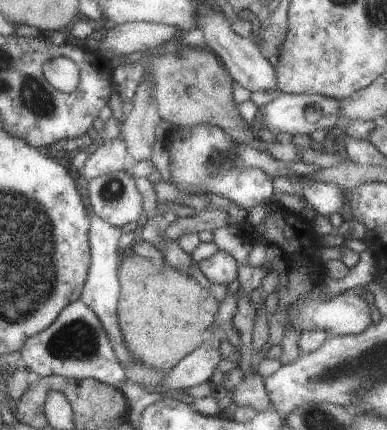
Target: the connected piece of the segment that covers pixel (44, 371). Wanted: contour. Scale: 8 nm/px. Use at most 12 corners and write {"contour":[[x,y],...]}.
{"contour":[[81,300],[25,340],[39,377],[121,389],[124,370],[99,317]]}

